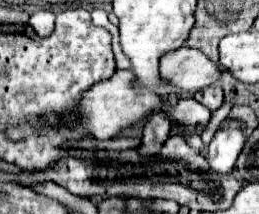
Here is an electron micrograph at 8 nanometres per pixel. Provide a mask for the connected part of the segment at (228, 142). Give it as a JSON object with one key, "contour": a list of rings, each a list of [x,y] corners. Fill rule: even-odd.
{"contour":[[[229,124],[227,128],[215,132],[215,138],[211,140],[205,158],[213,174],[225,176],[233,172],[241,150],[243,150],[243,132],[237,124]]]}

